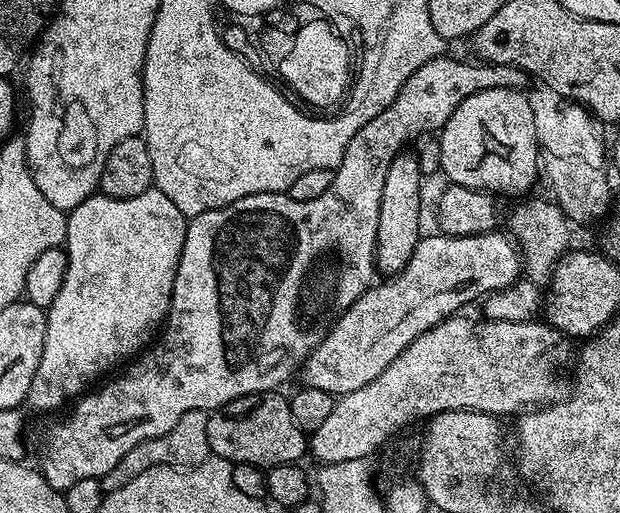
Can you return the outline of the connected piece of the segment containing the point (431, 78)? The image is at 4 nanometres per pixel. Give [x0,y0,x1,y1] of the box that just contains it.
[38,55,529,491]

